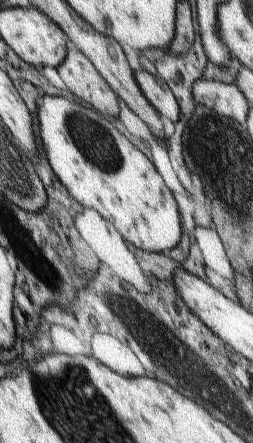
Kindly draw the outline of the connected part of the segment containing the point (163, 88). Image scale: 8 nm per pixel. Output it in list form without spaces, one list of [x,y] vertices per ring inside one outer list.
[[[144,69],[135,74],[138,85],[145,97],[151,101],[153,107],[163,117],[177,123],[181,117],[180,107],[177,98],[167,84],[159,77],[154,77]]]

